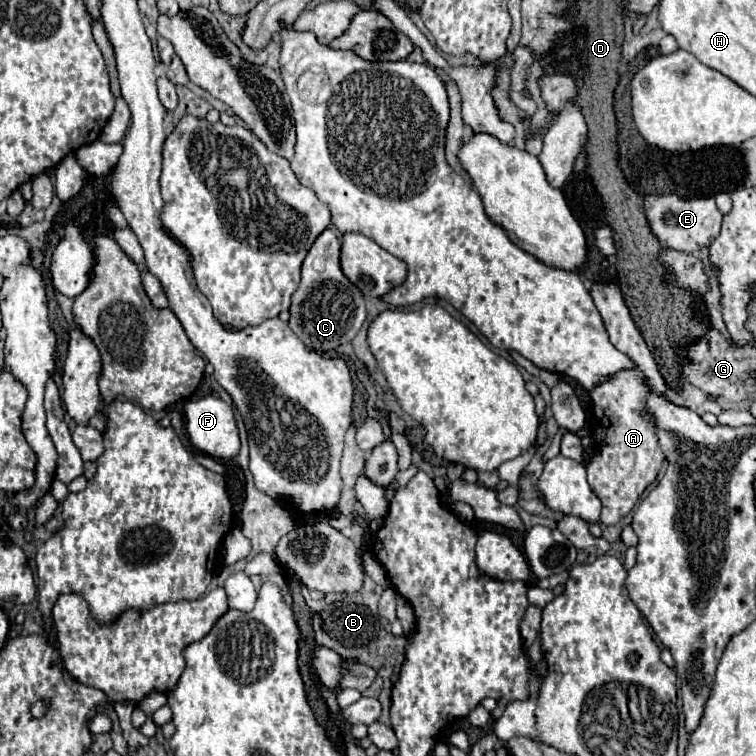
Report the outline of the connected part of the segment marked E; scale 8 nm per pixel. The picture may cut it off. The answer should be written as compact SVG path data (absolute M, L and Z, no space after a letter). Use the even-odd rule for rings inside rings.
M649 194L643 202L645 216L649 220L651 232L667 248L679 252L695 252L709 246L721 230L721 212L715 206L713 198L681 198L677 194Z

